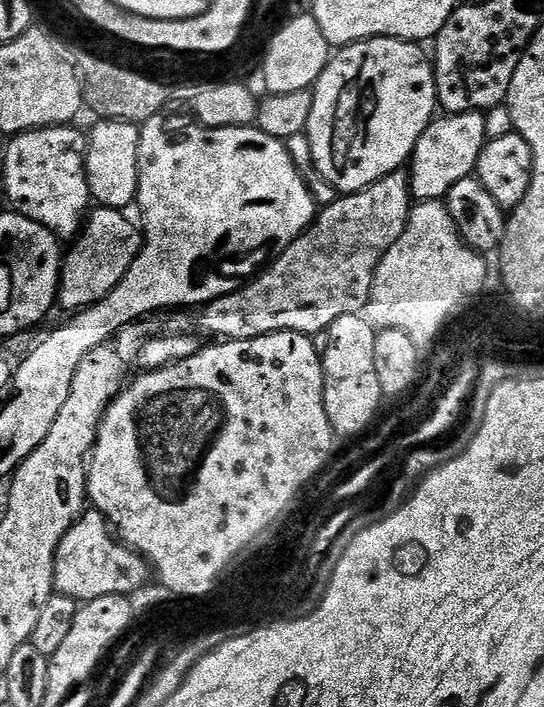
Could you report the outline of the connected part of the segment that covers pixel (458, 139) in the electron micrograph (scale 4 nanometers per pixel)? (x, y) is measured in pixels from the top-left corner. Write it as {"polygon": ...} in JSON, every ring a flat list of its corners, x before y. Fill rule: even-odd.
{"polygon":[[454,112,433,119,414,146,407,165,408,190,413,201,444,200,458,182,475,173,476,163,486,143,482,112]]}

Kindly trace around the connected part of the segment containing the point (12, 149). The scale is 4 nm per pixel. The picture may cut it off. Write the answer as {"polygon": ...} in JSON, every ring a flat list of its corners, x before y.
{"polygon":[[76,126,35,128,18,133,7,143,8,149,4,152,4,192,12,203,9,204,11,211,21,212,26,218,46,226,46,230,53,232,61,241,68,242,79,236,92,200,92,191,88,188,88,179,84,173,85,133,80,133]]}

